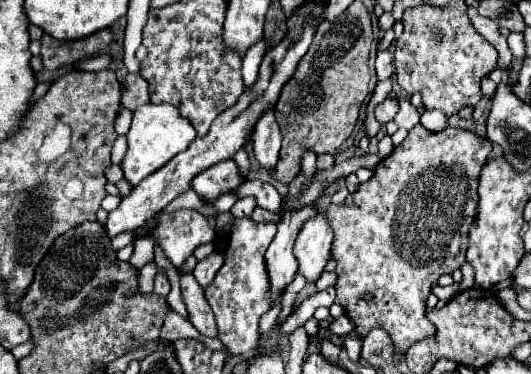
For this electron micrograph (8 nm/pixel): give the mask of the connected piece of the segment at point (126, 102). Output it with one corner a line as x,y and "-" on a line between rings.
128,73
128,77
124,79
126,83
126,89
121,94
121,104
127,109
134,112
135,109
140,106
150,102
149,95
149,84
142,75
132,75

